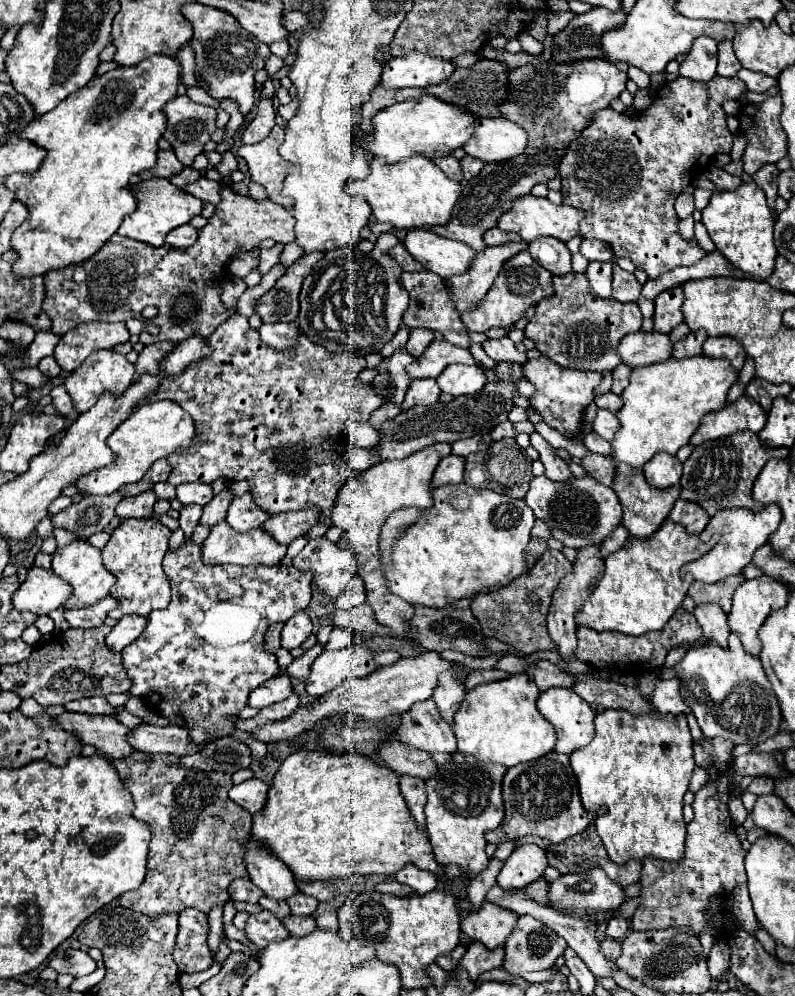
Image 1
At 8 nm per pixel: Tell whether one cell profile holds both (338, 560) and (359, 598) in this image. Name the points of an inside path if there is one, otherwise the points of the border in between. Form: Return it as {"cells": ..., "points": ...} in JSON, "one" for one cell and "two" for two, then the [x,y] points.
{"cells":"two","points":[[334,600],[338,599],[341,596],[341,593],[344,592],[346,586],[348,586],[348,584],[350,583],[352,576],[355,576],[357,573]]}

